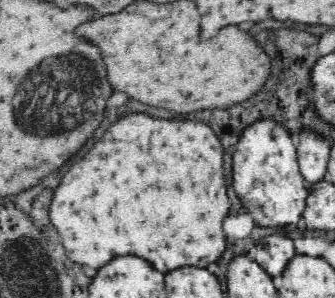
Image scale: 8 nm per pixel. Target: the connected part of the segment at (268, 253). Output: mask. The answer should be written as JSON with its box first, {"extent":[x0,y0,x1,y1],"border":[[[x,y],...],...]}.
{"extent":[256,234,296,276],"border":[[[272,234],[258,240],[256,260],[271,276],[280,274],[286,268],[286,264],[294,258],[294,254],[296,254],[294,242],[286,236]]]}

